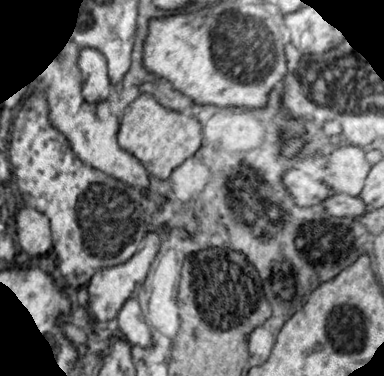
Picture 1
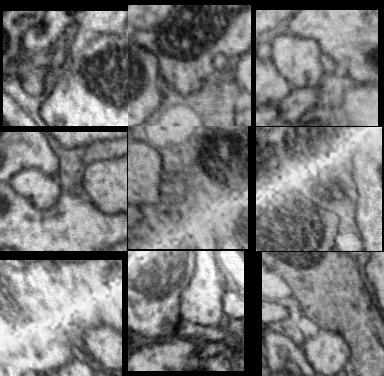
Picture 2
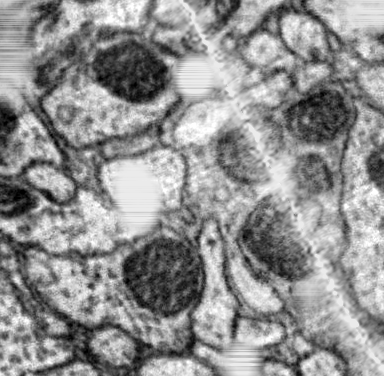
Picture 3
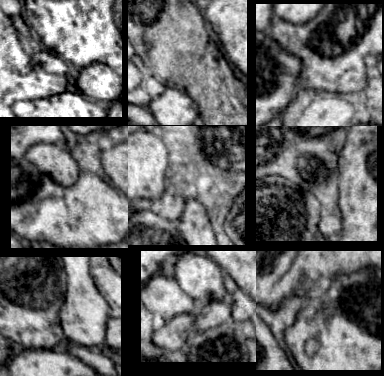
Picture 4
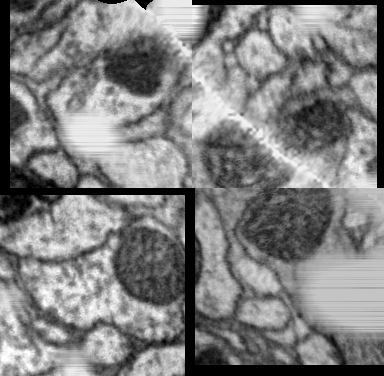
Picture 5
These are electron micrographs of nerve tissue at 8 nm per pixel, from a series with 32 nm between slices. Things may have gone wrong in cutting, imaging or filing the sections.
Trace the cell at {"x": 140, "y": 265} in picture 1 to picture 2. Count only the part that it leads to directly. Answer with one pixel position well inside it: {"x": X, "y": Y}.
{"x": 202, "y": 302}

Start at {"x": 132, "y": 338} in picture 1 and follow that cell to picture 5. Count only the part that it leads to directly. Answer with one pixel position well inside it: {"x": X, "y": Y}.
{"x": 265, "y": 315}

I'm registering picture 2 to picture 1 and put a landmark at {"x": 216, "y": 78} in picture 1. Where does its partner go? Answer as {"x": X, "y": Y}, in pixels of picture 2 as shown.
{"x": 126, "y": 115}

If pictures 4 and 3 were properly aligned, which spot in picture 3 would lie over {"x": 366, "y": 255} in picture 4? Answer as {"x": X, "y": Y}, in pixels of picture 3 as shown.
{"x": 124, "y": 24}

